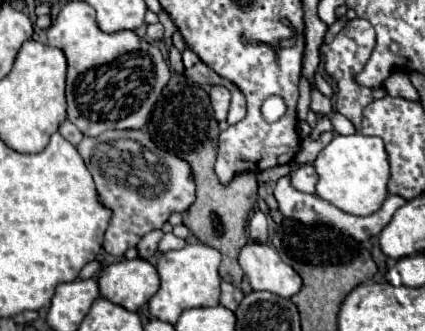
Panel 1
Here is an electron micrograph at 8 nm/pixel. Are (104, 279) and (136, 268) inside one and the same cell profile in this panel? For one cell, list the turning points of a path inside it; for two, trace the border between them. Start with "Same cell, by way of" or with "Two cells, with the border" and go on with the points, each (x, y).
Same cell, by way of (120, 270)

